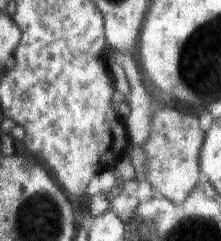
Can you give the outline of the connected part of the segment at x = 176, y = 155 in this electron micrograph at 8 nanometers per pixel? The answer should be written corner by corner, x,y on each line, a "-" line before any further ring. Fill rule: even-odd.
156,105
156,113
151,122
151,134
141,148
146,155
146,173
143,181
150,185
155,196
165,196
167,200
181,204
187,200
198,183
201,169
199,168
199,152
203,146
205,133
199,127
199,118
192,113
183,113
175,109
161,108

